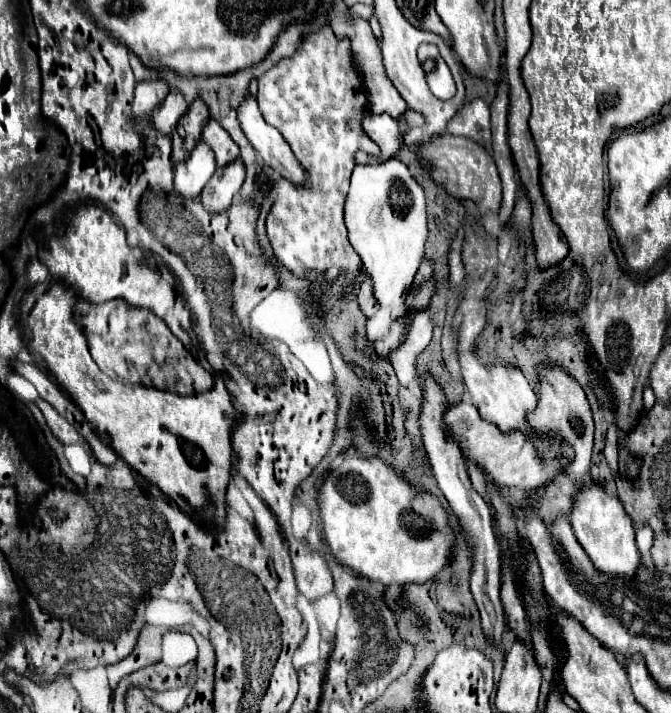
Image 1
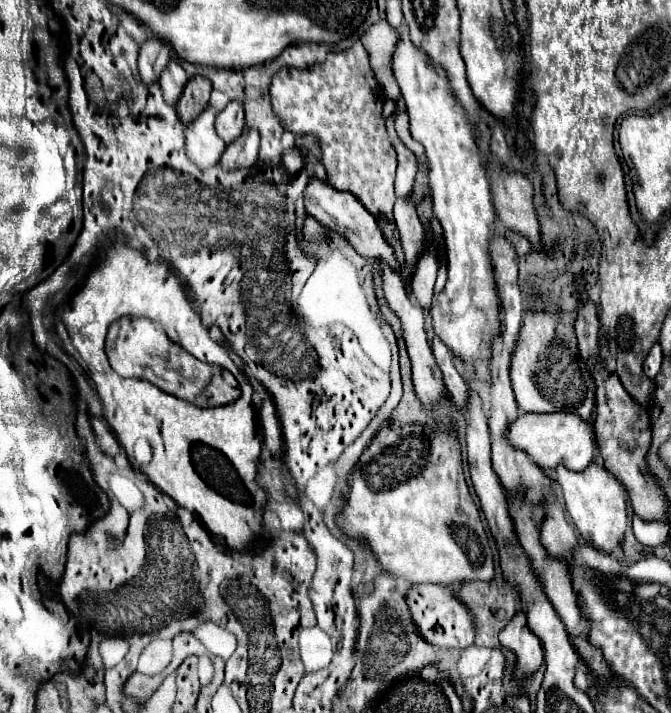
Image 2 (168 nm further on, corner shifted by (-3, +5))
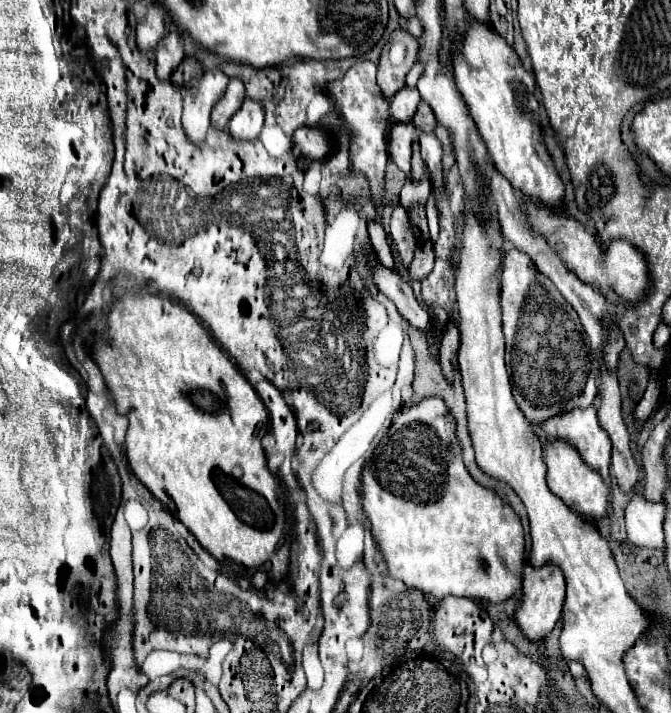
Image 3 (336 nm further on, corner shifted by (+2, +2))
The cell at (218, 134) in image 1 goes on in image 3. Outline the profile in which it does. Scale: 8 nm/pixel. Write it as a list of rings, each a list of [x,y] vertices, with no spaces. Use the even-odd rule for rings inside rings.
[[[231,78],[223,96],[213,106],[211,124],[217,128],[223,128],[229,122],[231,114],[235,114],[235,110],[239,110],[239,102],[243,102],[243,98],[245,98],[243,82],[239,78]]]

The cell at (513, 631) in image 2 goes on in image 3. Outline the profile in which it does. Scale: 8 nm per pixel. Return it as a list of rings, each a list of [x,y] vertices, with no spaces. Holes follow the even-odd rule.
[[[531,562],[525,564],[523,570],[523,602],[515,612],[515,620],[525,636],[529,636],[533,642],[543,640],[561,618],[561,606],[565,600],[565,578],[557,564],[547,562],[543,566],[533,566]]]

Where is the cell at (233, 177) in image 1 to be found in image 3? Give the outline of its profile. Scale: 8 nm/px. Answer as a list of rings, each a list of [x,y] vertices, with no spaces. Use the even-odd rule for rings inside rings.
[[[245,98],[241,108],[231,116],[229,130],[239,140],[255,140],[261,132],[263,120],[265,120],[265,110],[261,102]]]

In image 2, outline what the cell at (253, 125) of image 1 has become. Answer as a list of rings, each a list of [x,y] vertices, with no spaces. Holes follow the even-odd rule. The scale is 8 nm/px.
[[[310,175],[308,185],[304,189],[304,207],[308,213],[312,213],[316,219],[320,219],[324,225],[332,227],[334,231],[338,231],[342,237],[346,237],[356,251],[366,257],[366,259],[384,259],[392,265],[396,265],[394,261],[394,251],[392,247],[384,241],[380,229],[376,227],[376,219],[374,215],[362,205],[362,201],[352,195],[352,193],[340,193],[334,187],[328,187],[328,183],[320,181],[318,177]]]

